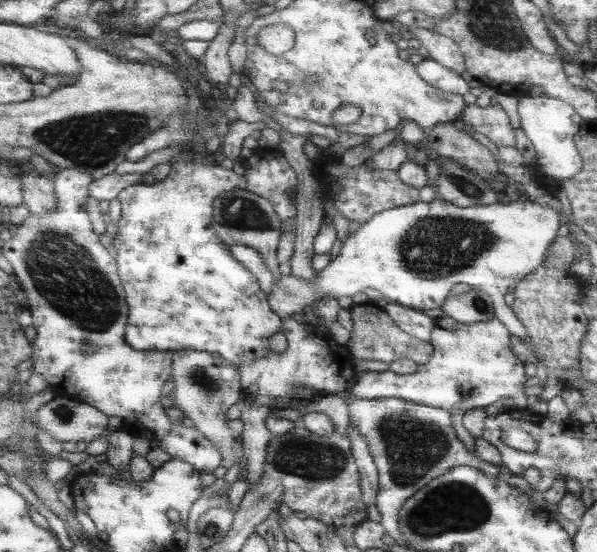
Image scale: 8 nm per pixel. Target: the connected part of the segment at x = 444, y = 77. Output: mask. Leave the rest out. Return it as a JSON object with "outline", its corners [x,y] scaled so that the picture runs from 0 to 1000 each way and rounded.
{"outline":[[[712,109],[702,116],[702,138],[712,141],[719,152],[725,152],[735,163],[745,163],[752,170],[782,170],[789,159],[782,152],[782,145],[772,134],[755,130],[752,123],[725,112],[725,109]]]}

